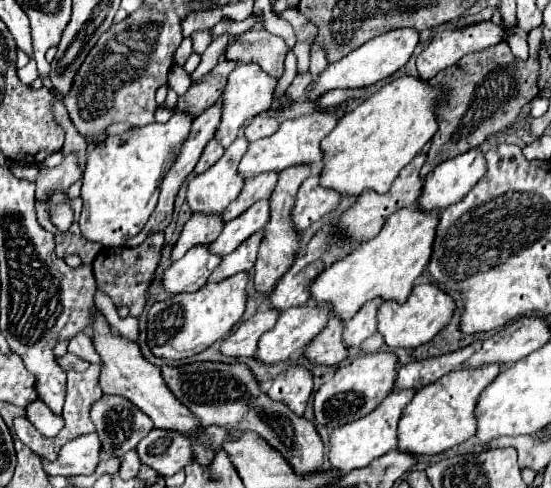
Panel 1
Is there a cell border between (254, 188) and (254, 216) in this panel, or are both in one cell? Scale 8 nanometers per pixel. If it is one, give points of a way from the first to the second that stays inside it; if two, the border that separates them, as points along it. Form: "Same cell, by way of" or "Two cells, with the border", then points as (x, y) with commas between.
Two cells, with the border (225, 222), (239, 217), (239, 215), (242, 215), (255, 203), (268, 200)

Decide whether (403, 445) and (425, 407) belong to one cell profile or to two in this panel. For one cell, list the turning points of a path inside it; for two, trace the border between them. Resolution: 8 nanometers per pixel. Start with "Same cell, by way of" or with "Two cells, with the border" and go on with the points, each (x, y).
Same cell, by way of (417, 437)

